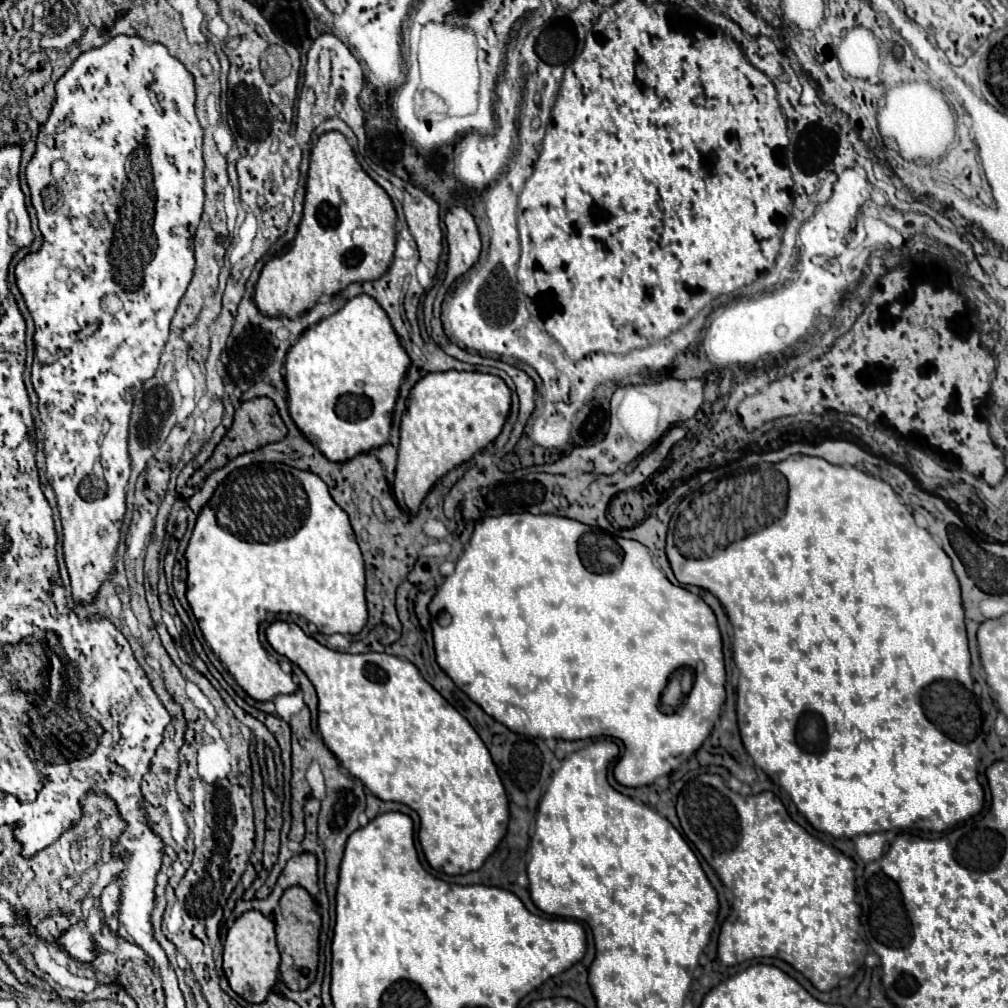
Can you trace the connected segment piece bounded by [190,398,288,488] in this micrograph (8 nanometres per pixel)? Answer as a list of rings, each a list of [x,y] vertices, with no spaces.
[[[252,398],[248,402],[242,402],[240,408],[236,408],[236,414],[234,414],[234,422],[232,422],[232,428],[226,432],[226,436],[222,438],[222,442],[218,444],[214,456],[200,468],[196,470],[196,474],[190,478],[190,486],[200,486],[206,476],[212,472],[212,470],[218,470],[222,468],[226,462],[230,462],[232,458],[244,454],[244,452],[252,452],[252,450],[258,450],[270,442],[278,442],[282,440],[284,436],[288,434],[280,414],[278,414],[278,408],[276,404],[270,400],[270,398]]]

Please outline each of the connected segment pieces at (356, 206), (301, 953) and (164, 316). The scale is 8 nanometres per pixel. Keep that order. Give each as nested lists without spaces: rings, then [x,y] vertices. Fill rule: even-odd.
[[[326,132],[318,138],[310,156],[306,200],[304,200],[304,218],[298,226],[298,234],[292,242],[290,252],[276,256],[266,262],[258,284],[254,302],[258,310],[274,318],[296,318],[310,310],[322,296],[334,296],[352,282],[378,280],[394,260],[394,242],[396,242],[396,210],[390,196],[378,186],[358,164],[354,150],[340,132]]]
[[[290,886],[282,898],[280,906],[274,912],[274,924],[276,924],[276,938],[278,938],[278,948],[282,954],[282,964],[280,964],[280,974],[282,980],[288,984],[292,990],[304,990],[312,984],[316,978],[318,970],[318,946],[316,946],[316,930],[320,938],[320,928],[322,928],[322,918],[318,914],[318,906],[314,898],[308,894],[306,888],[302,886]],[[302,970],[308,970],[306,974]]]
[[[116,36],[110,42],[106,42],[100,48],[92,48],[88,52],[82,52],[72,68],[56,82],[56,100],[50,110],[48,120],[40,126],[38,136],[36,136],[36,152],[26,166],[26,180],[32,192],[32,204],[38,212],[38,222],[40,222],[40,232],[42,232],[42,248],[36,254],[26,254],[18,266],[16,266],[16,286],[32,314],[36,332],[34,332],[34,342],[40,348],[46,348],[52,356],[52,364],[32,364],[32,384],[34,390],[40,398],[38,402],[38,412],[44,422],[44,454],[46,454],[46,478],[50,486],[56,492],[58,500],[58,510],[60,510],[60,520],[64,528],[64,560],[68,566],[68,574],[72,580],[72,598],[76,604],[90,604],[96,600],[98,590],[102,584],[110,578],[114,572],[116,564],[116,548],[120,542],[120,530],[122,530],[122,520],[126,512],[126,484],[130,478],[130,456],[128,456],[128,422],[130,422],[130,410],[132,410],[132,400],[134,392],[154,376],[158,368],[158,358],[160,352],[166,344],[168,338],[168,328],[170,320],[176,312],[176,306],[180,298],[184,296],[192,272],[194,272],[194,250],[192,250],[192,236],[198,228],[200,216],[202,216],[202,204],[204,204],[204,160],[202,160],[202,127],[198,124],[198,118],[194,114],[194,78],[192,74],[184,68],[180,60],[170,56],[168,48],[158,42],[148,42],[140,36]],[[54,160],[64,160],[68,164],[68,174],[64,180],[54,180],[50,174],[50,166]],[[118,228],[122,228],[122,236],[116,236]],[[104,294],[118,294],[122,300],[122,310],[116,314],[108,314],[100,308],[100,298]],[[100,462],[104,468],[104,478],[108,484],[108,496],[102,500],[82,500],[78,494],[78,484],[84,480],[84,476],[92,474],[94,464]]]

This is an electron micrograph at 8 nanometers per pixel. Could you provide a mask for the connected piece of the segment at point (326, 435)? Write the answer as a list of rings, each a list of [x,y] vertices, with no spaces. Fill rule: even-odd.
[[[368,294],[354,296],[346,306],[332,316],[320,320],[290,348],[286,356],[286,386],[290,416],[300,432],[332,462],[344,462],[356,454],[376,450],[388,442],[392,428],[392,410],[398,398],[400,384],[410,368],[410,356],[400,346],[390,318],[382,306]]]

